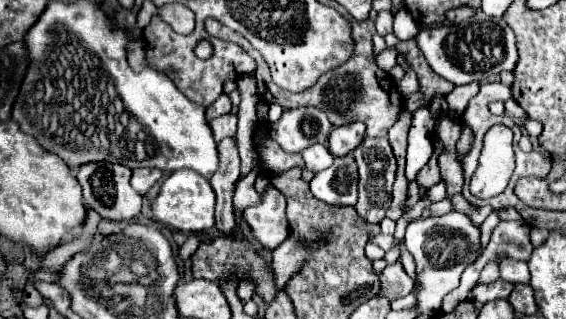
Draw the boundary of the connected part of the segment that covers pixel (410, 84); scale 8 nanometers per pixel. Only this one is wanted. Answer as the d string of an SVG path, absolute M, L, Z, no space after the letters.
M398 54L398 64L404 68L404 78L398 82L398 90L400 90L400 94L414 94L414 92L418 92L418 76L416 76L416 72L410 68L410 64L406 64L406 58L402 56L402 54Z

